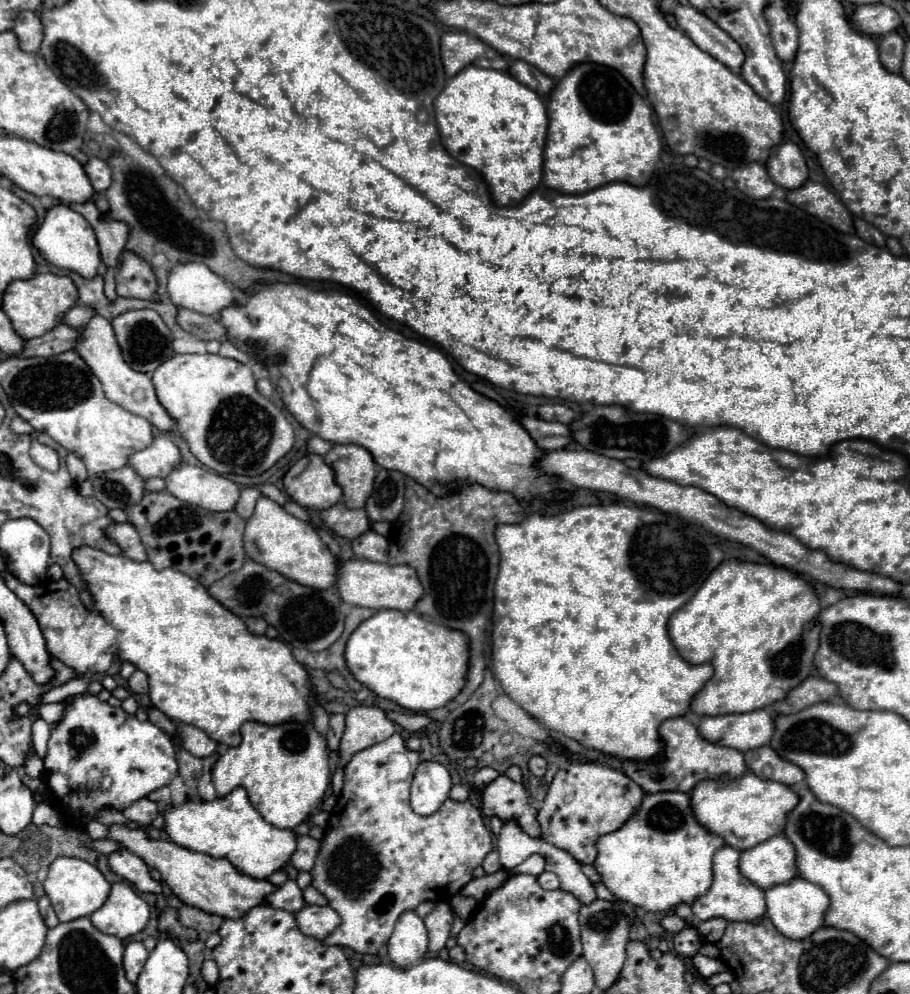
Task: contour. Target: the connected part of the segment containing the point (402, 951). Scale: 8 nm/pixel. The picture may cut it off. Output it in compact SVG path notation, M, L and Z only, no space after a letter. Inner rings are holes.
M414 910L404 912L398 918L394 932L388 940L388 956L392 964L406 968L412 962L424 958L426 950L428 950L428 934L424 920L416 916Z

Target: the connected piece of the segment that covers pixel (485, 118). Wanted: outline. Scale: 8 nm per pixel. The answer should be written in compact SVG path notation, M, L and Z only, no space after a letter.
M466 66L456 76L446 80L444 90L434 100L434 112L440 138L448 154L454 156L458 162L478 170L484 176L496 204L516 204L524 200L528 192L532 192L532 188L540 184L542 152L548 130L546 106L536 92L514 80L508 72Z

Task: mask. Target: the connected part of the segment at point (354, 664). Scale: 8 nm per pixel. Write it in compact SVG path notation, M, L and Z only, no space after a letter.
M380 610L350 634L344 660L352 676L380 698L392 700L412 712L428 712L446 706L464 688L468 638L414 610Z

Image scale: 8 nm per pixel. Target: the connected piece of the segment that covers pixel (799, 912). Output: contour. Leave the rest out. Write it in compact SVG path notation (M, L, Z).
M794 878L788 884L776 884L768 888L764 896L766 896L766 916L772 920L774 928L780 934L792 940L804 940L804 936L810 936L812 932L816 932L816 928L824 926L824 912L828 910L830 900L820 886L806 882L802 878Z

